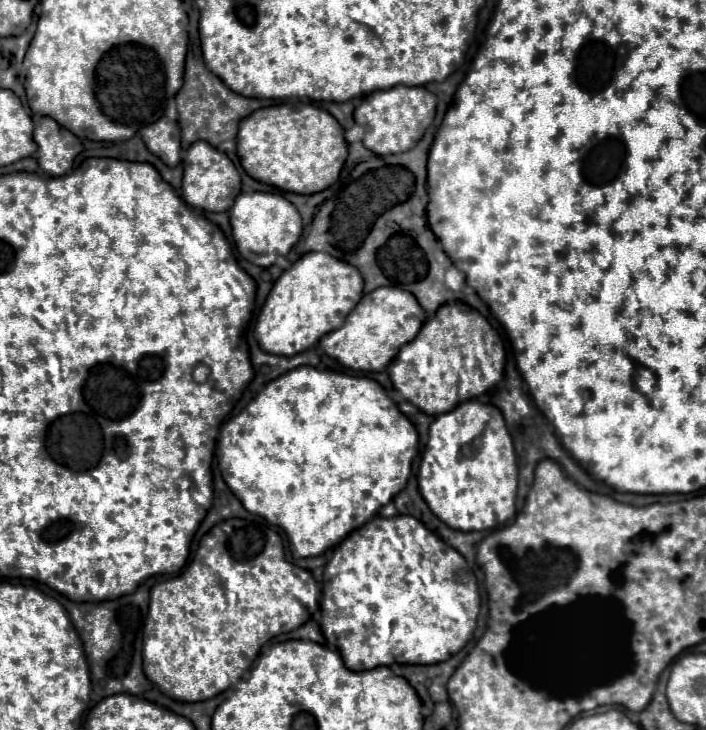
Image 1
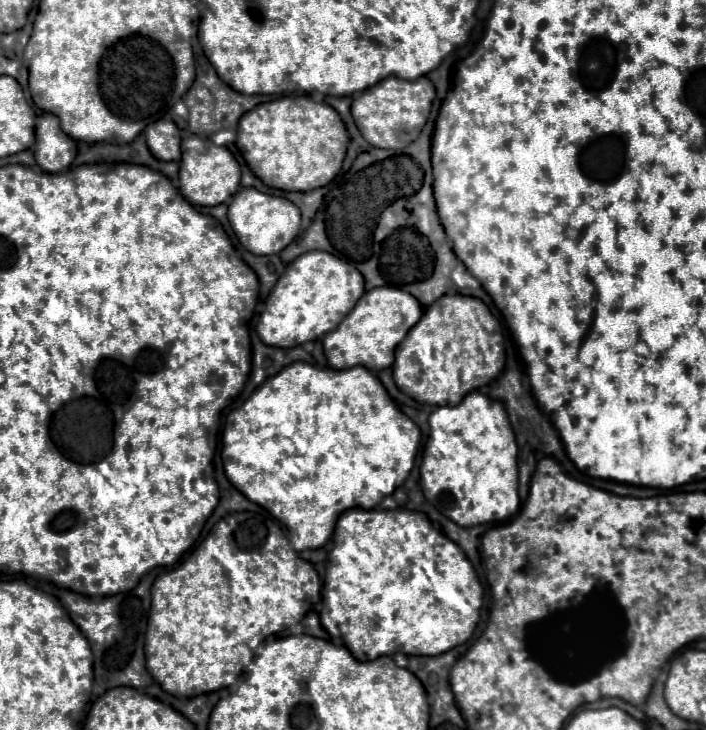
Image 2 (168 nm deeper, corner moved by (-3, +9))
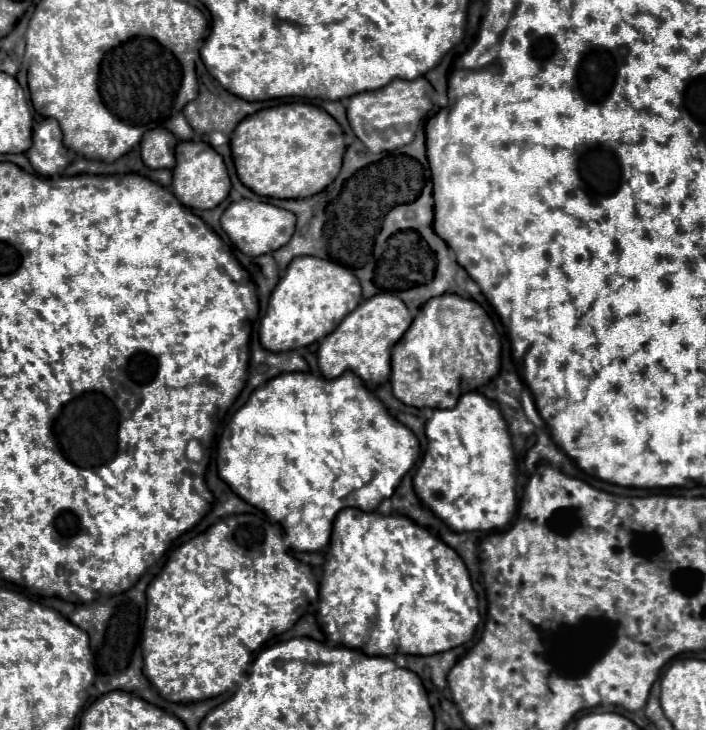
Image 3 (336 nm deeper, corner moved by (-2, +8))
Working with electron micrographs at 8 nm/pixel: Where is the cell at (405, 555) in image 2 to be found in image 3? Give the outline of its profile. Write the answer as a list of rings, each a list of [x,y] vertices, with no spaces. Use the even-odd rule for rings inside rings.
[[[344,508],[338,512],[336,520],[334,520],[334,530],[332,530],[332,538],[330,538],[330,552],[328,552],[328,560],[324,564],[324,578],[319,589],[320,606],[317,612],[318,625],[324,630],[328,639],[360,650],[364,654],[370,656],[394,656],[394,654],[430,656],[438,654],[438,652],[446,652],[450,648],[456,648],[468,640],[472,640],[474,632],[480,623],[480,614],[478,611],[478,598],[472,582],[470,582],[470,574],[462,562],[462,558],[448,546],[444,544],[440,538],[432,536],[426,528],[422,528],[420,524],[416,524],[414,520],[400,516],[400,514],[378,514],[378,512],[362,512],[358,508]]]

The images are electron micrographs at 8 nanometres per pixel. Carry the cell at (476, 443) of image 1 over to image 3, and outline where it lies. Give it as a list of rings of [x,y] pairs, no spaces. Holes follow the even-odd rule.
[[[478,392],[462,394],[458,404],[450,410],[436,410],[426,424],[428,446],[422,464],[414,476],[414,490],[420,500],[440,518],[448,522],[454,532],[496,530],[504,528],[516,514],[516,478],[514,478],[514,454],[508,434],[508,426],[494,400]]]

